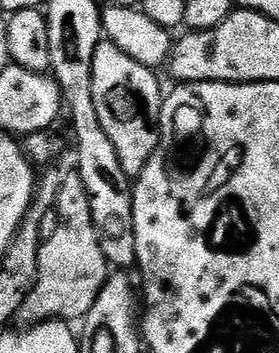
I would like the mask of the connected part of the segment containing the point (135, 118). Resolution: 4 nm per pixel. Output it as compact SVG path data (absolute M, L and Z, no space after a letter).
M101 40L94 51L92 64L94 111L98 111L98 123L102 123L106 139L114 143L114 151L118 151L122 171L126 171L130 179L139 177L156 153L158 133L154 128L154 122L162 104L160 81L156 76L153 70L134 63L134 59L126 55L126 51L114 47L110 40Z

